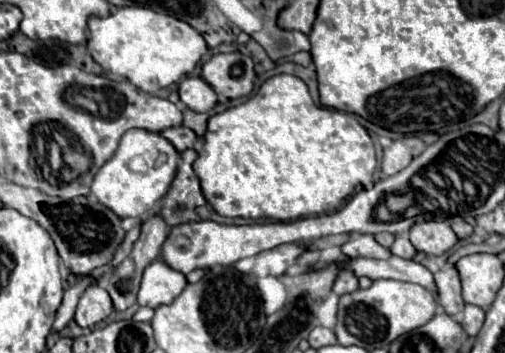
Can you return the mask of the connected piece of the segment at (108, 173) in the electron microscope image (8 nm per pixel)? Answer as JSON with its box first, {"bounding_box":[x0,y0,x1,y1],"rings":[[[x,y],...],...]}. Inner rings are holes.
{"bounding_box":[92,129,178,217],"rings":[[[130,129],[122,135],[118,151],[94,177],[92,193],[118,217],[142,217],[168,193],[178,167],[178,151],[162,135],[146,129]]]}

